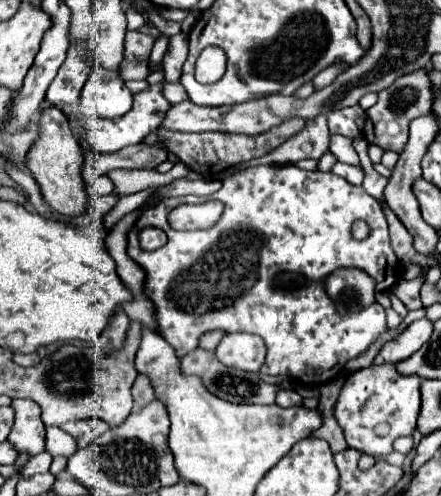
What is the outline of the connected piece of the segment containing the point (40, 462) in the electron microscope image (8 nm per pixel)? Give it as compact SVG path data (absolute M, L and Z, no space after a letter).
M43 452L43 454L37 454L35 458L29 458L27 460L27 464L21 470L21 476L23 478L31 478L35 474L49 472L49 468L51 468L51 454L49 452Z

